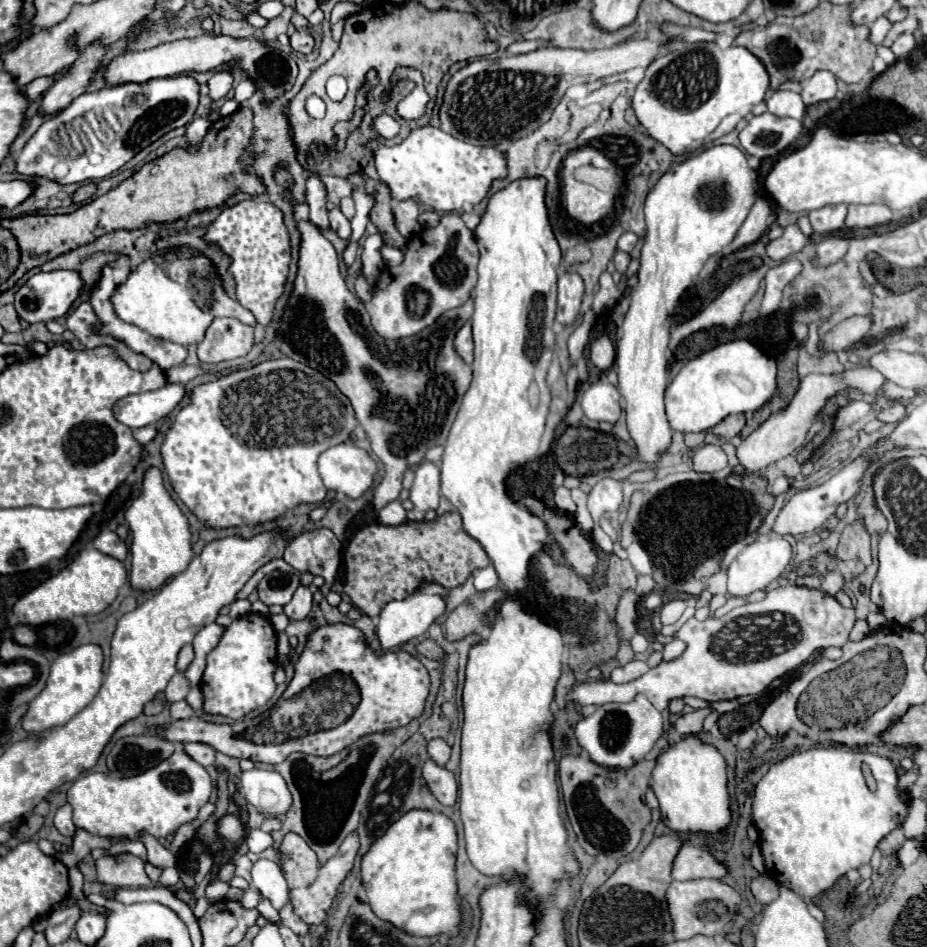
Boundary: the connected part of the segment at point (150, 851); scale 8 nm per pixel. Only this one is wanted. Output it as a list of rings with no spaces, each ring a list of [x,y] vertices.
[[[142,833],[140,841],[146,845],[147,860],[149,863],[157,867],[162,867],[162,869],[176,863],[176,857],[156,837],[152,837],[148,833]]]

